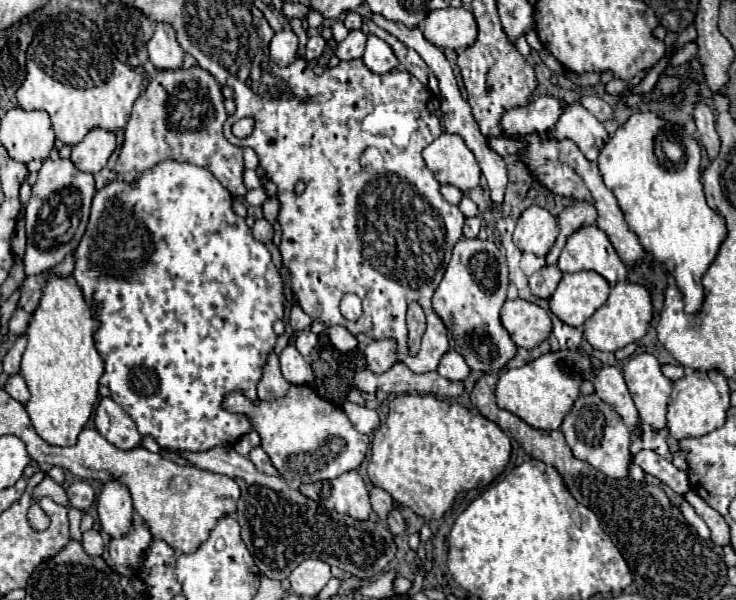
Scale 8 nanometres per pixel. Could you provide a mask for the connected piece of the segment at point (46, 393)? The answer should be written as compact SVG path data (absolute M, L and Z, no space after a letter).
M48 275L40 303L26 329L28 345L20 369L32 393L26 411L36 433L50 445L74 445L98 399L98 379L104 373L104 363L94 347L94 331L98 329L96 309L98 303L84 299L72 275Z

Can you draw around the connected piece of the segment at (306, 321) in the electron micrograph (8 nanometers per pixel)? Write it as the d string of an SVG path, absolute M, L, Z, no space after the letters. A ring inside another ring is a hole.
M294 305L292 313L290 313L290 325L292 325L292 329L302 331L302 329L310 327L310 323L312 323L312 319L300 309L300 305Z

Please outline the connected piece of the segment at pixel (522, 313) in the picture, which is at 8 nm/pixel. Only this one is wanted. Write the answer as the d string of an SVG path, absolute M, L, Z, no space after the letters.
M506 301L500 319L516 347L534 349L552 333L552 321L548 313L530 301Z

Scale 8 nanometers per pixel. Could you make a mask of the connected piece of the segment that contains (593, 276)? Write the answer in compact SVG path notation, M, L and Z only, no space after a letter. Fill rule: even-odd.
M596 271L564 273L550 297L550 311L566 325L582 327L584 321L606 303L610 285Z

